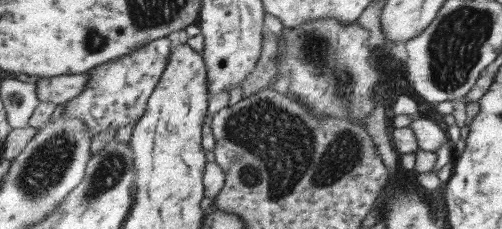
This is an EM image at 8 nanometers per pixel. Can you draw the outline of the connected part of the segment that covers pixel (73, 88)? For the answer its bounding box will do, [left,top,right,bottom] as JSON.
[35,72,89,104]

